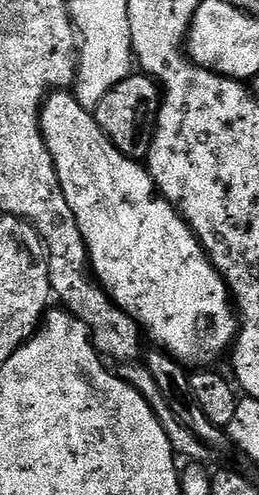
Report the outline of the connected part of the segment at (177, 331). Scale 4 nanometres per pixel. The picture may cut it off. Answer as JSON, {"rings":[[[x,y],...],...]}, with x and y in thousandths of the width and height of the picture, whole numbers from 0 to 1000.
{"rings":[[[228,182],[197,186],[174,196],[170,208],[154,218],[154,257],[162,263],[162,285],[178,291],[178,299],[193,305],[193,317],[208,329],[208,341],[224,354],[232,376],[247,384],[247,400],[263,408],[263,416],[278,424],[278,432],[293,440],[293,457],[309,465],[309,473],[332,491],[332,513],[340,519],[344,539],[355,543],[355,558],[386,576],[394,588],[413,590],[452,622],[479,626],[521,646],[568,681],[579,679],[598,687],[606,701],[637,711],[664,727],[683,727],[707,739],[730,739],[749,747],[780,747],[799,739],[826,739],[842,725],[876,717],[880,705],[903,689],[911,677],[911,651],[896,624],[896,602],[880,592],[869,572],[853,558],[826,547],[822,535],[807,529],[807,519],[784,507],[764,483],[714,446],[687,434],[668,418],[625,396],[614,396],[610,382],[595,378],[595,370],[579,360],[575,347],[529,321],[506,319],[475,311],[463,303],[448,303],[425,293],[417,281],[386,263],[386,255],[363,244],[359,232],[336,220],[305,214],[297,200],[266,184]]]}

